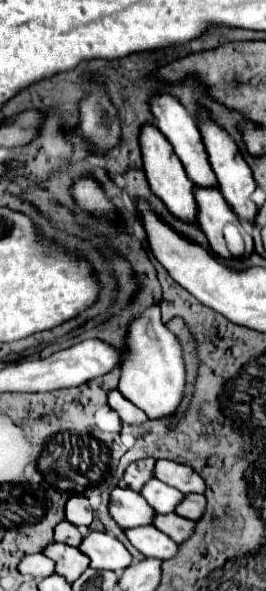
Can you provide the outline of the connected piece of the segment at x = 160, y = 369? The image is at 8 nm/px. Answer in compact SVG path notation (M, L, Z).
M159 306L147 308L141 316L137 316L129 326L129 340L125 344L127 358L121 364L121 380L119 392L141 408L151 420L167 418L175 414L185 398L185 360L183 350L177 336L161 322Z

